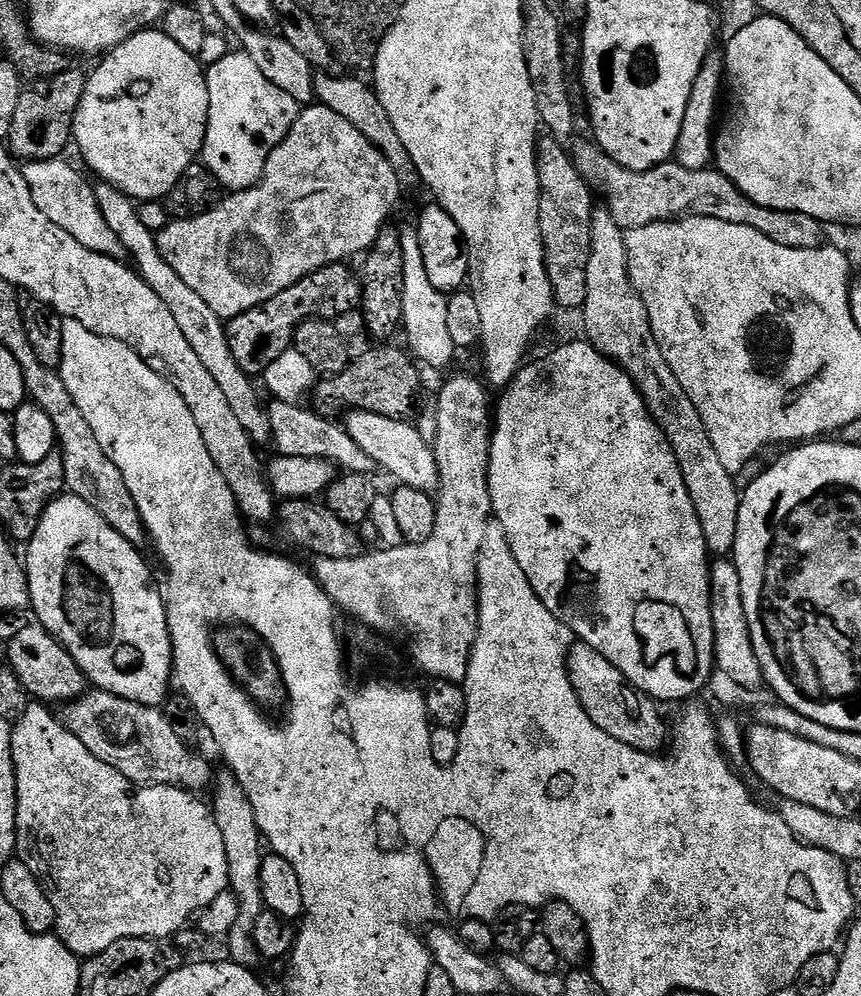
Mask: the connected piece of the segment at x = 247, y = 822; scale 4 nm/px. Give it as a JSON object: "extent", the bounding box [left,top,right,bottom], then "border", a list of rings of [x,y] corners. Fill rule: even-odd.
{"extent":[210,770,266,969],"border":[[[224,770],[218,776],[215,785],[216,797],[210,800],[212,812],[216,815],[218,830],[222,830],[222,842],[226,842],[226,860],[228,862],[228,886],[240,902],[238,922],[228,931],[226,943],[231,963],[241,964],[244,968],[255,969],[256,963],[261,963],[262,957],[256,948],[252,937],[254,926],[258,922],[262,911],[260,898],[260,871],[266,855],[265,845],[262,843],[260,827],[254,818],[254,806],[250,806],[250,798],[242,790],[231,772]],[[220,780],[220,785],[219,784]]]}

